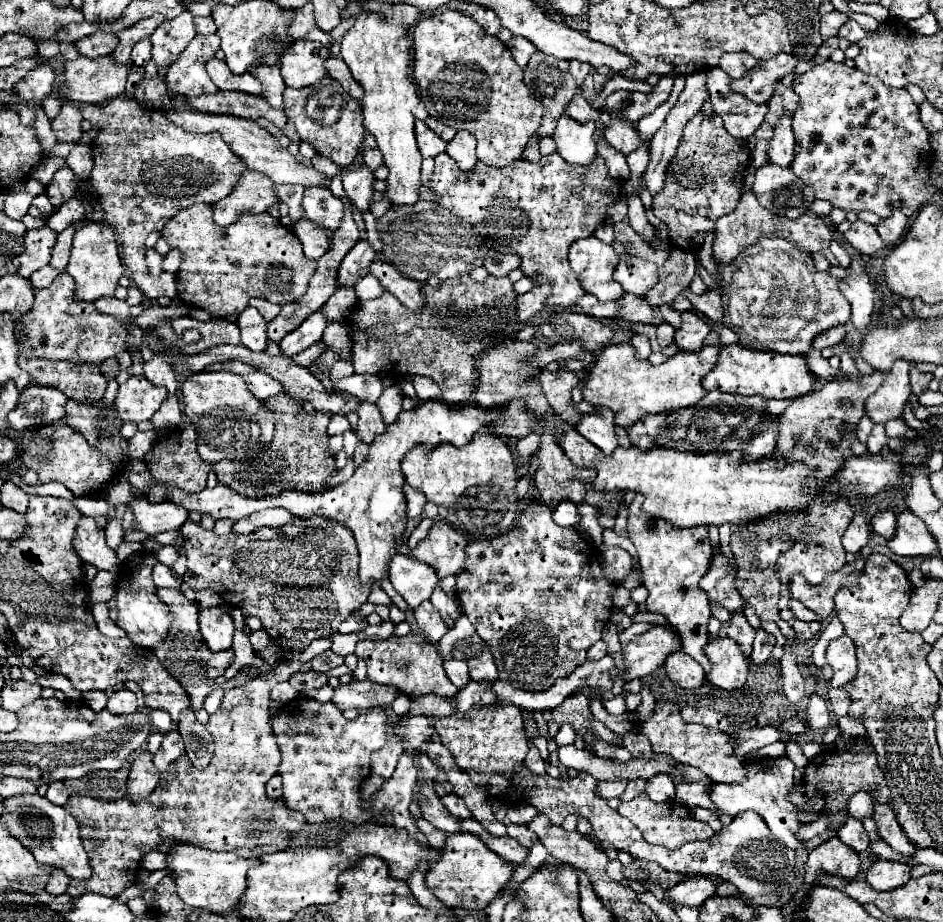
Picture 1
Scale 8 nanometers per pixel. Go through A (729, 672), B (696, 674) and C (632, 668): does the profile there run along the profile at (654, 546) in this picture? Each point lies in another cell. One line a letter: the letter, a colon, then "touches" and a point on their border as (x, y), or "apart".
A: touches (706, 655)
B: touches (693, 659)
C: touches (679, 636)

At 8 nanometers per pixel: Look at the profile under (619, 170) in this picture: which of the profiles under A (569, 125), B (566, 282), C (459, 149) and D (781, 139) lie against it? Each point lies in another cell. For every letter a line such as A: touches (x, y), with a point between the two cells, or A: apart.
A: touches (595, 143)
B: touches (607, 168)
C: apart
D: apart

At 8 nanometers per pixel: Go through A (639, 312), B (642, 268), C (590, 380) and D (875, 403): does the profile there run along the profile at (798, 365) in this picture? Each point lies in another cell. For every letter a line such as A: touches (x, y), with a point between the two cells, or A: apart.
A: apart
B: apart
C: touches (709, 370)
D: apart

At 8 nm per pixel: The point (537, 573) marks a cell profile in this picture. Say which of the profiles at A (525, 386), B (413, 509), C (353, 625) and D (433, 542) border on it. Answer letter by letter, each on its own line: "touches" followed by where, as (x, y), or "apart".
A: apart
B: apart
C: apart
D: touches (464, 561)

